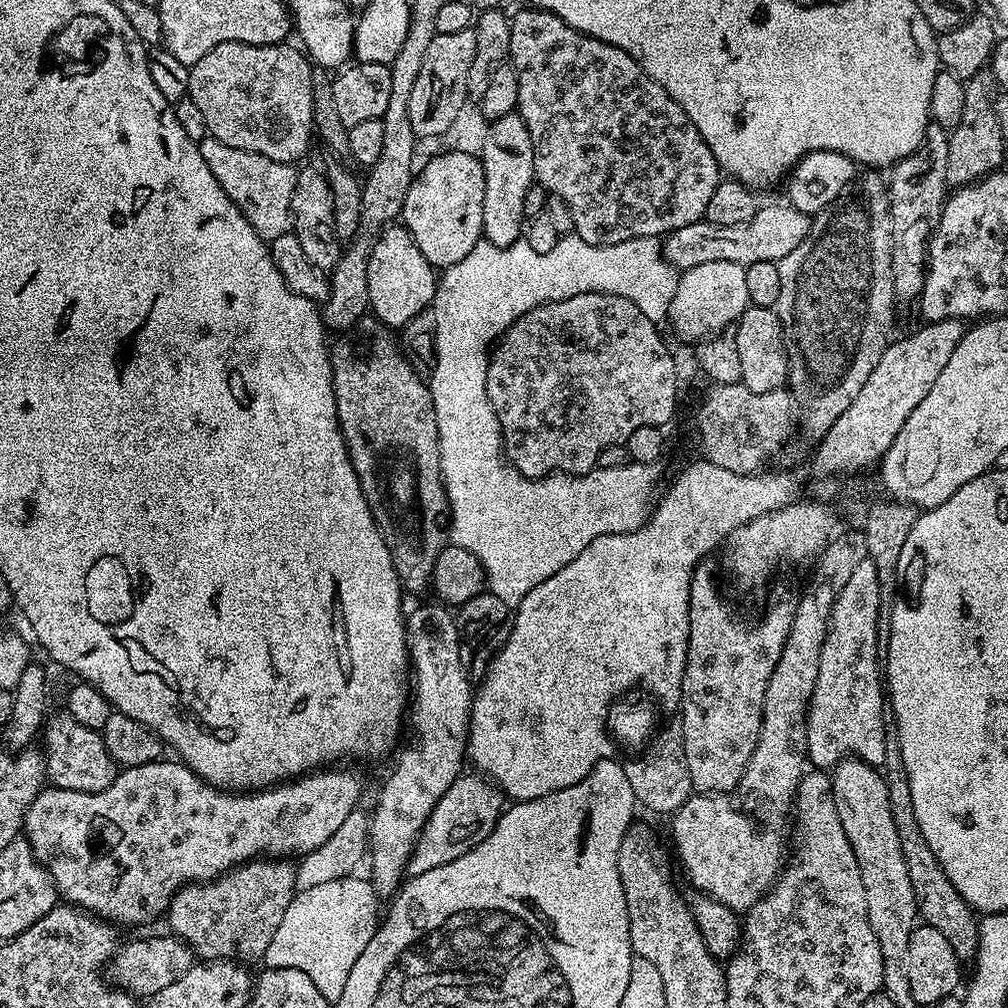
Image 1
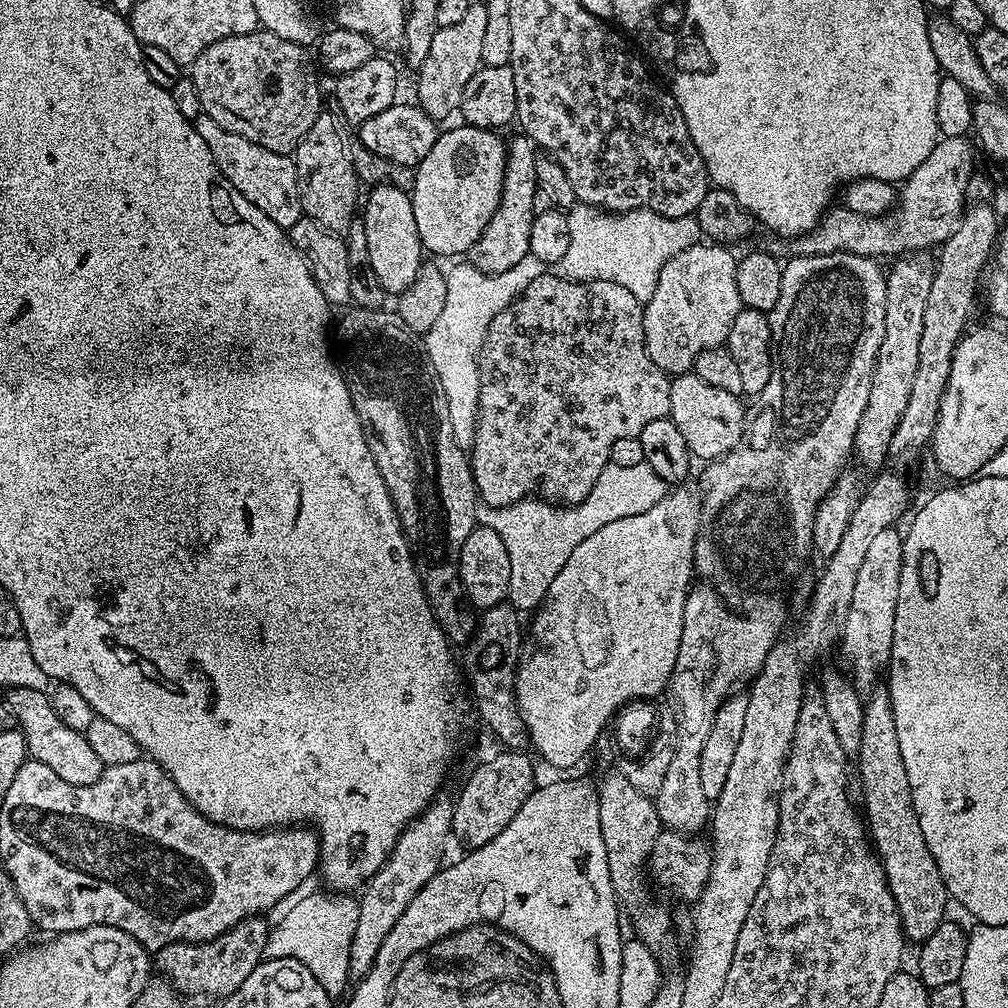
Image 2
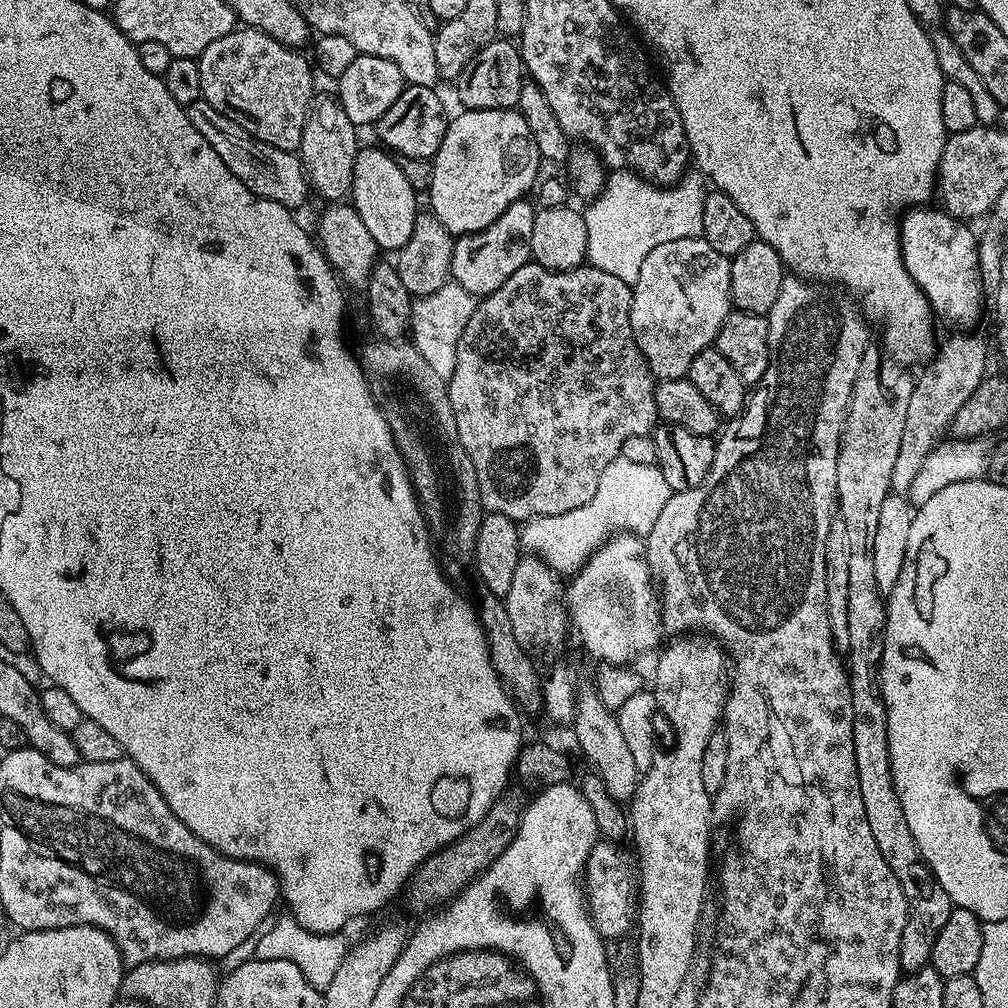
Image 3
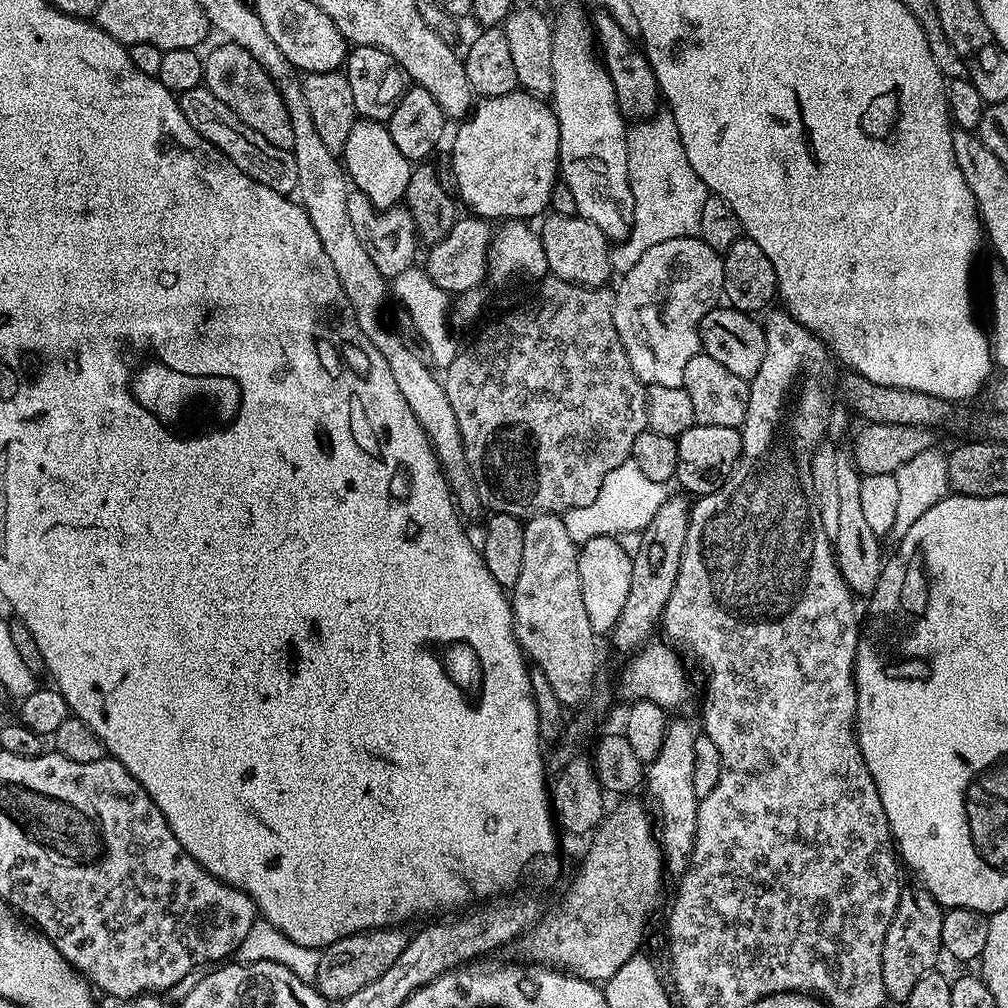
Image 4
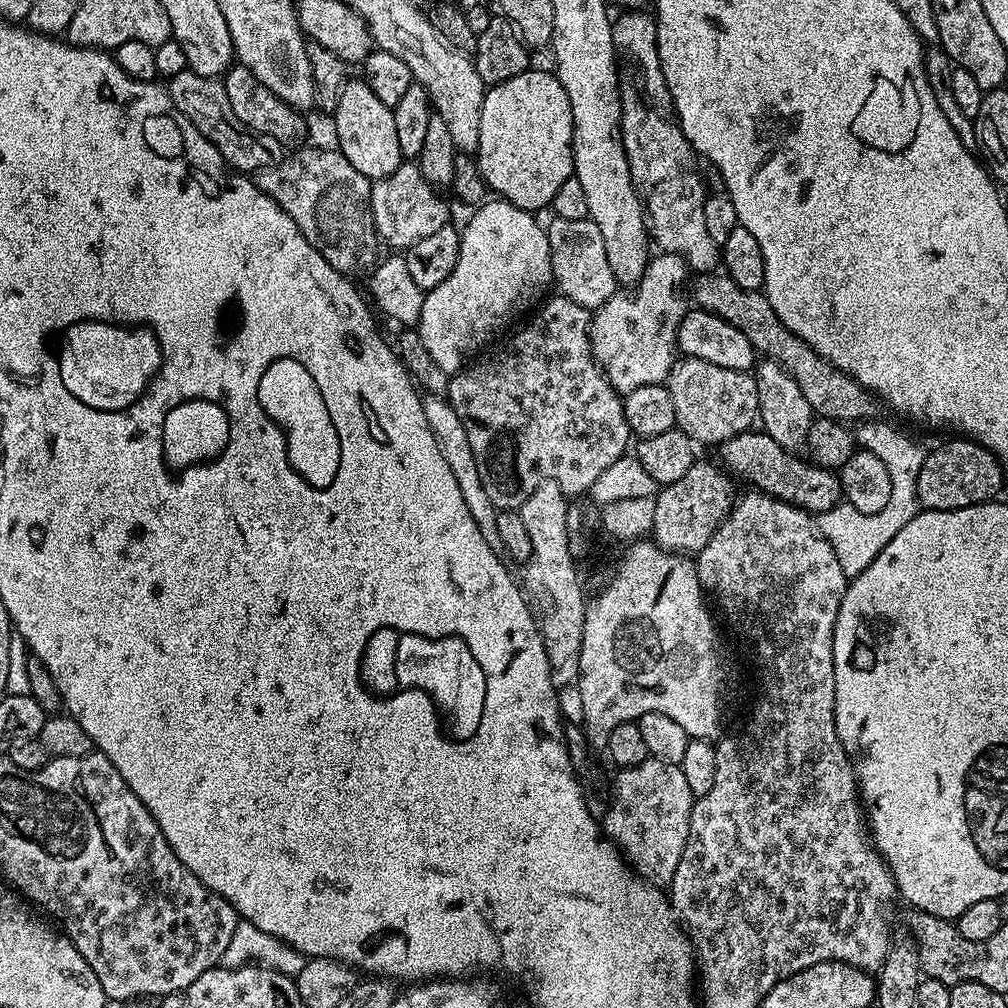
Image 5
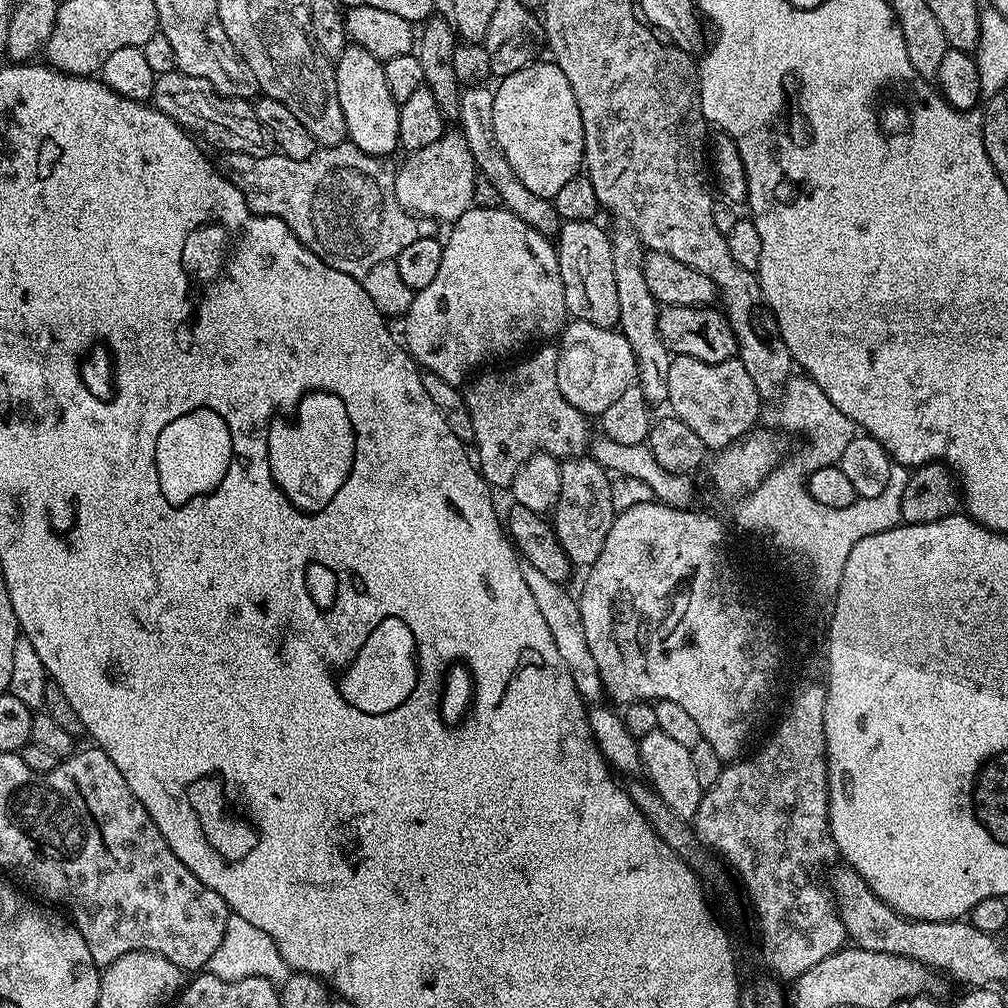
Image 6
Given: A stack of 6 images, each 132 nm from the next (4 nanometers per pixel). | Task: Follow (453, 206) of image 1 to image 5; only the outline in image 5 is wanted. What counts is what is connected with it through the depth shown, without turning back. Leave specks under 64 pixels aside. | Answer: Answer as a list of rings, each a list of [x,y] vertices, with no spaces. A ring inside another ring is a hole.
[[[529,70],[501,84],[491,85],[485,91],[484,101],[482,102],[482,118],[478,122],[478,146],[474,153],[474,159],[484,183],[499,199],[509,200],[514,206],[533,214],[539,213],[539,208],[547,209],[551,205],[555,194],[562,187],[562,182],[574,176],[572,170],[572,111],[570,110],[570,102],[566,98],[566,90],[562,90],[562,82],[555,74],[551,71],[535,72],[535,70]]]

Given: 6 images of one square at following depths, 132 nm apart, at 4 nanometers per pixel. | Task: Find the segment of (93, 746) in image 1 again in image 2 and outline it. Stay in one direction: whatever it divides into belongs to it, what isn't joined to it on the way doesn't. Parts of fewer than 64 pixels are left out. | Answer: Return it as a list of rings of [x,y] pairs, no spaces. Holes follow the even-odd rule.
[[[9,688],[6,696],[8,708],[14,710],[20,732],[26,738],[28,755],[31,759],[42,762],[42,766],[46,766],[49,770],[54,770],[54,774],[58,774],[58,778],[62,778],[62,782],[70,786],[90,786],[98,782],[106,765],[102,762],[102,758],[98,758],[98,754],[94,754],[94,749],[90,747],[90,742],[86,742],[84,733],[70,730],[70,726],[65,726],[58,719],[58,714],[54,714],[47,691]]]

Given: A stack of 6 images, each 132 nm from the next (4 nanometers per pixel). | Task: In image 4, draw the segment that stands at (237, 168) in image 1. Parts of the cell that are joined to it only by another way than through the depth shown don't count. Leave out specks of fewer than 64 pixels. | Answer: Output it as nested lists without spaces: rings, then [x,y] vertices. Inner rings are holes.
[[[206,87],[186,90],[179,93],[178,99],[182,114],[186,114],[186,122],[190,122],[190,126],[194,126],[194,130],[198,130],[202,138],[206,138],[215,148],[225,152],[234,162],[234,166],[238,166],[238,170],[262,182],[262,186],[270,186],[270,190],[285,194],[296,192],[298,165],[295,164],[291,151],[287,152],[274,146],[274,142],[266,142],[266,138],[262,138],[258,130],[250,130],[250,126],[246,126],[246,122],[242,122],[242,118],[238,118],[238,114],[234,114],[230,106],[226,106],[226,102],[218,102],[218,98],[214,98],[214,94],[210,94]]]

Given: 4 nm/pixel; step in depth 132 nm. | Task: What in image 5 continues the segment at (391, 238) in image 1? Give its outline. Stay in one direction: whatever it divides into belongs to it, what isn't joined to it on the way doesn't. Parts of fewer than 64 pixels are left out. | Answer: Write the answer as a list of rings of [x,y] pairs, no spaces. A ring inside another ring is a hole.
[[[363,78],[349,79],[336,103],[336,140],[338,151],[344,155],[346,162],[358,170],[358,174],[367,180],[384,180],[402,163],[398,133],[394,127],[394,114],[386,102],[378,102],[374,90]]]

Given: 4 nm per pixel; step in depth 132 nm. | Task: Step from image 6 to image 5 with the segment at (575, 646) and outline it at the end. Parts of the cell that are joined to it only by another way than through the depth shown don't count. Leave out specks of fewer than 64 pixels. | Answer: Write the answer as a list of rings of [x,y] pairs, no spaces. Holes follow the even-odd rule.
[[[425,395],[423,401],[426,422],[430,422],[430,430],[438,442],[438,450],[442,450],[442,458],[446,458],[446,463],[458,482],[458,490],[462,492],[462,499],[466,502],[471,517],[474,522],[478,522],[478,530],[482,530],[482,538],[486,538],[486,546],[490,546],[490,550],[503,553],[502,534],[498,530],[496,517],[498,509],[494,502],[490,502],[490,497],[482,486],[482,478],[478,478],[478,466],[474,466],[474,453],[470,451],[470,442],[466,438],[466,430],[462,427],[462,418],[454,414],[454,406],[450,406],[445,397]]]

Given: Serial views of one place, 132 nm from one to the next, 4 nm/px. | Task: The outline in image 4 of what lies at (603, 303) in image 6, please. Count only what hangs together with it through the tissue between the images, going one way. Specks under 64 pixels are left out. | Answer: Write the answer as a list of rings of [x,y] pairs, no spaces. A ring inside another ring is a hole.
[[[555,214],[545,215],[543,220],[544,225],[539,225],[538,235],[542,242],[542,250],[546,250],[546,262],[551,275],[587,288],[605,287],[609,283],[608,279],[613,279],[610,242],[604,237],[602,230],[594,226],[594,222],[578,215]]]

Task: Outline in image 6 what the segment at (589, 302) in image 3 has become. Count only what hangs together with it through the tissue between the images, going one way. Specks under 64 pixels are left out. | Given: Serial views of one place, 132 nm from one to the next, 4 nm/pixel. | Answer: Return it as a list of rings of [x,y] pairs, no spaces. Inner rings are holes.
[[[540,348],[533,356],[528,356],[525,360],[510,365],[509,368],[500,368],[497,372],[486,373],[485,376],[477,375],[467,385],[464,401],[470,410],[470,422],[474,422],[474,447],[476,447],[474,456],[480,472],[493,489],[511,489],[514,474],[518,474],[520,467],[536,452],[545,452],[557,458],[571,458],[585,455],[589,451],[589,417],[574,406],[570,406],[570,402],[566,402],[562,390],[558,388],[557,370],[557,349]]]

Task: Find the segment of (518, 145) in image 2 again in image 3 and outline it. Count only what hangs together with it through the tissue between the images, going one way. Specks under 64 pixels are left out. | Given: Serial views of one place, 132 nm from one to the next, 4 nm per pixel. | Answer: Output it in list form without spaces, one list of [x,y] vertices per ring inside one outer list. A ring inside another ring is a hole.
[[[526,198],[514,202],[494,223],[486,226],[486,230],[455,237],[451,279],[462,286],[462,290],[477,298],[486,297],[498,290],[498,286],[502,286],[502,282],[506,282],[506,278],[518,270],[518,266],[529,263],[531,231],[537,213],[535,205],[529,202]]]

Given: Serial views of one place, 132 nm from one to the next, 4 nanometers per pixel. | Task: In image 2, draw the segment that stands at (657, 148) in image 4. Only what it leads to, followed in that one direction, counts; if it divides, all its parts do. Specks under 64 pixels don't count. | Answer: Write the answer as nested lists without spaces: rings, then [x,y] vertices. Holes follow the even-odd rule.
[[[575,203],[570,209],[570,246],[560,259],[559,275],[566,280],[605,280],[626,286],[634,298],[646,302],[658,286],[662,266],[690,246],[701,243],[695,215],[666,218],[648,208],[633,212],[605,212],[593,204]]]

